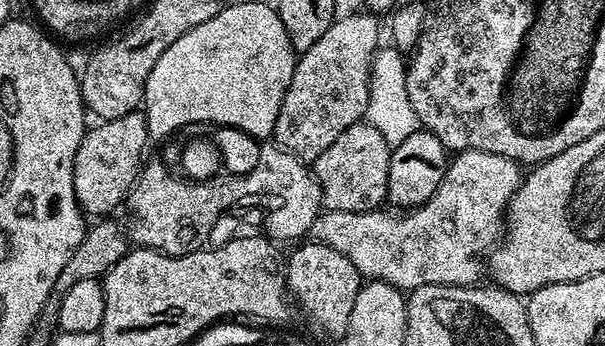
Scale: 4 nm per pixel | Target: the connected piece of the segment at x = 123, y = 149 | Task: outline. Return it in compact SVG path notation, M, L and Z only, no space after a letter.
M141 110L128 113L119 119L108 119L91 126L86 136L80 141L80 149L76 149L74 162L74 188L76 201L82 206L87 216L106 217L117 207L125 204L127 195L138 179L138 173L144 166L142 154L146 151L146 143L151 142L146 124L146 116Z

